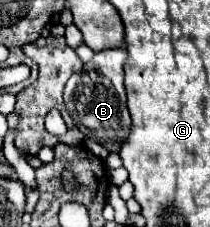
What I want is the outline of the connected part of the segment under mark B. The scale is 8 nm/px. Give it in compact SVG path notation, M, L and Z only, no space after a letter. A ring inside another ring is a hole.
M123 47L95 53L95 57L85 63L79 73L69 77L63 93L65 107L79 131L87 139L103 145L109 153L119 153L123 141L131 131L131 115L127 109L127 93L123 85L125 59L127 51Z

